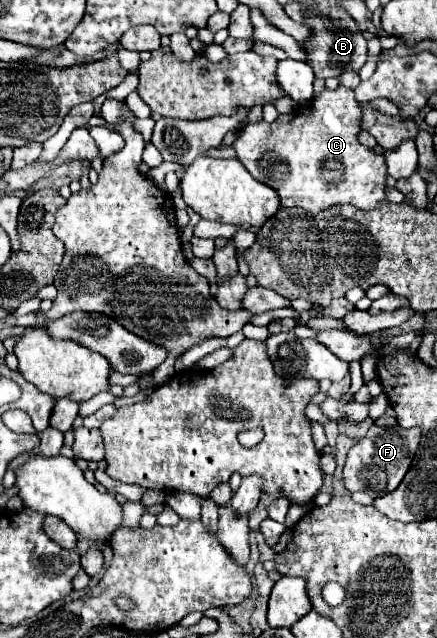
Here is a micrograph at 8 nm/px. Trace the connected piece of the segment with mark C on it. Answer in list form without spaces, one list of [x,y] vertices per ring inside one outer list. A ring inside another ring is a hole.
[[[324,89],[314,95],[310,101],[310,109],[294,111],[280,115],[274,123],[258,121],[248,123],[238,133],[238,139],[232,143],[238,159],[250,171],[250,175],[266,185],[270,185],[278,195],[282,207],[300,207],[310,213],[320,213],[338,203],[350,203],[358,209],[374,209],[378,207],[386,195],[386,163],[382,155],[376,155],[372,149],[364,147],[358,141],[360,133],[360,107],[352,89]]]

